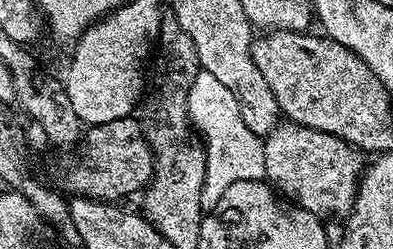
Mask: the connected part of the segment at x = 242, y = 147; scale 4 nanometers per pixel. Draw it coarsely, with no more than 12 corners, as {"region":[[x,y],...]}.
{"region":[[213,74],[189,90],[203,132],[201,202],[210,210],[233,182],[264,179],[263,140]]}

